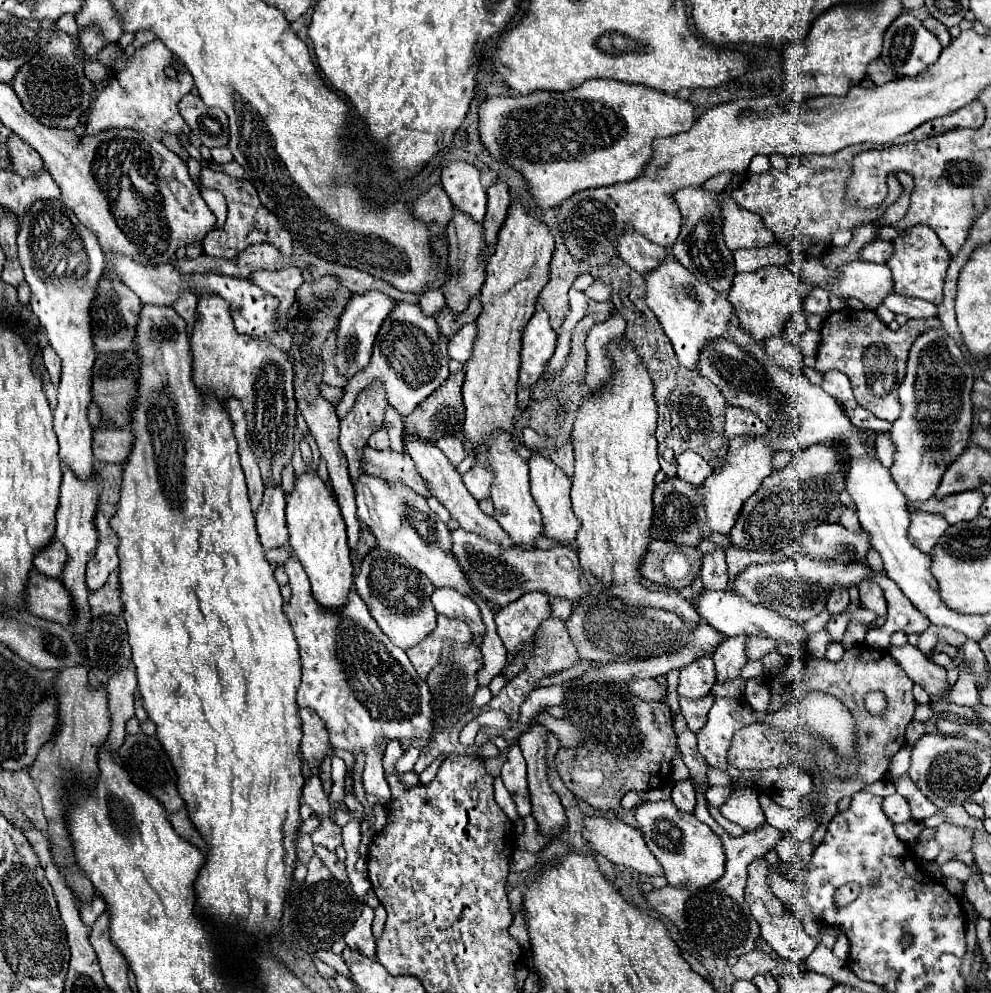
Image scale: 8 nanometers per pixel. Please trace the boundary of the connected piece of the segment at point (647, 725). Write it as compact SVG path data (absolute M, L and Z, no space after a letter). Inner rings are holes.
M574 678L568 682L568 696L562 704L566 710L566 718L570 722L576 722L580 726L580 734L584 734L584 742L576 748L560 748L554 756L556 770L566 784L566 788L588 802L596 810L610 810L614 812L622 822L640 828L640 824L634 818L634 808L624 810L620 800L626 792L648 792L652 788L662 788L672 782L672 760L680 756L676 748L676 734L672 728L672 714L670 706L666 702L644 702L642 698L636 698L628 694L626 682L584 682L580 678Z

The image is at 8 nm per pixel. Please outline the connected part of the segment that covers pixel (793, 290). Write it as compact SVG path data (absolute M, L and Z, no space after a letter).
M766 266L754 274L736 274L728 292L728 300L736 308L740 330L748 332L758 344L762 344L772 336L784 334L788 320L804 308L804 298L811 289L786 266Z

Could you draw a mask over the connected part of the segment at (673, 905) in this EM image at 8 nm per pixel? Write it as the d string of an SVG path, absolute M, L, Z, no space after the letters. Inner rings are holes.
M698 787L696 790L696 806L694 815L702 822L706 822L722 840L724 850L726 850L726 874L712 882L710 886L698 888L698 890L684 890L682 886L666 886L660 888L658 894L654 896L654 900L650 902L654 908L658 908L658 912L666 914L680 930L680 934L684 936L684 940L692 946L692 950L696 950L700 956L704 958L738 958L750 950L754 950L754 942L760 936L758 930L758 922L752 918L750 908L744 900L744 886L746 886L746 866L756 860L758 856L764 856L768 850L772 850L778 840L784 836L784 832L776 830L770 824L764 824L760 830L752 832L752 834L744 834L740 838L730 836L709 813L705 796Z

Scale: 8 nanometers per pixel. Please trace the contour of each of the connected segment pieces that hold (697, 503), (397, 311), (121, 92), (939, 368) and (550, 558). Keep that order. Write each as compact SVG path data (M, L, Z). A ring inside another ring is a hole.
M740 436L728 444L722 466L714 468L714 472L700 486L692 486L678 476L660 482L654 488L654 540L698 548L700 542L708 540L712 532L730 534L746 498L750 498L760 488L762 480L772 472L772 454L774 450L762 436Z
M396 302L392 314L384 320L378 332L370 364L350 380L344 398L336 406L336 416L342 418L344 414L348 414L360 390L370 386L372 382L380 382L384 386L384 392L388 394L388 404L396 412L400 412L402 416L410 414L448 378L448 342L448 336L440 332L440 326L434 318L424 316L414 304Z
M160 40L144 44L134 52L134 56L128 58L126 68L114 72L108 84L100 90L98 98L92 104L88 120L84 124L84 134L80 138L98 134L100 130L108 130L108 128L130 128L130 130L144 132L156 140L162 140L166 134L176 134L178 140L180 136L186 136L190 140L190 128L182 120L176 106L180 98L192 90L192 86L194 86L192 74L188 74L184 66L176 64L174 56ZM166 66L178 68L176 78L168 78L164 74Z
M942 328L930 330L914 342L908 372L900 384L902 414L890 430L890 440L896 448L890 474L908 502L926 502L932 498L944 470L968 446L972 434L972 384L974 374L968 360Z
M462 528L452 532L454 540L454 556L460 568L470 578L472 586L478 588L482 596L488 600L508 606L510 602L518 600L522 594L540 590L546 592L550 598L570 598L578 600L580 596L588 594L586 586L580 586L580 560L578 554L570 546L554 546L550 550L528 550L522 546L516 548L502 548L484 542L478 534L464 532Z

